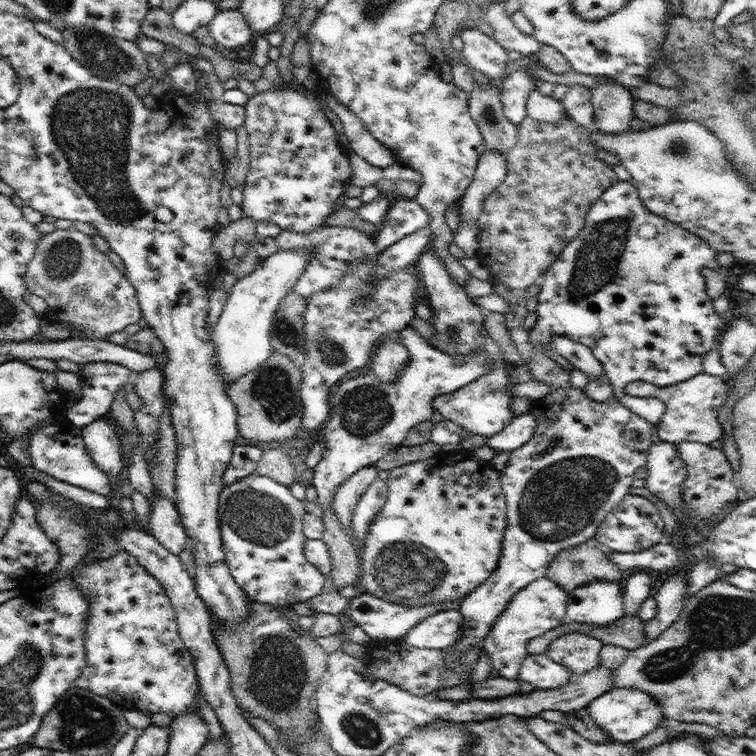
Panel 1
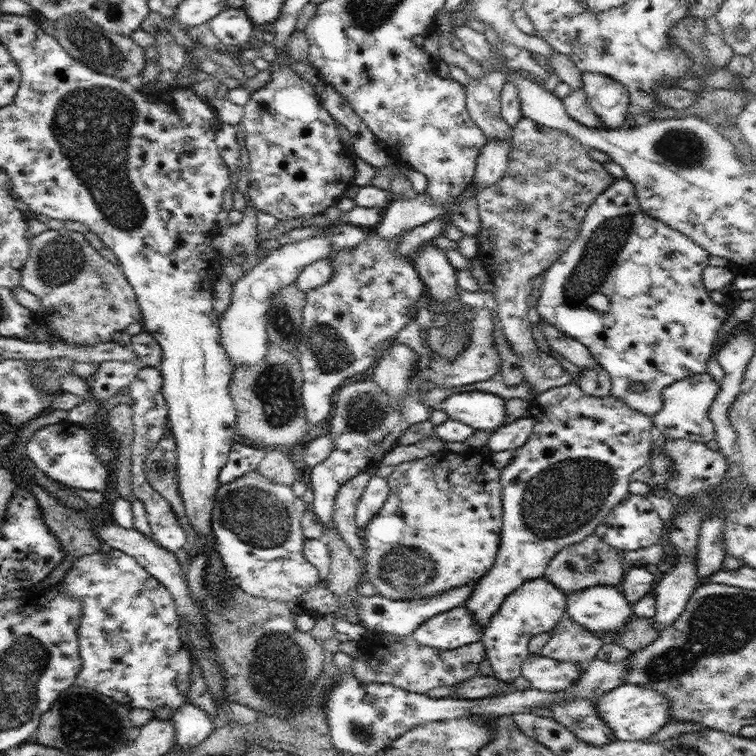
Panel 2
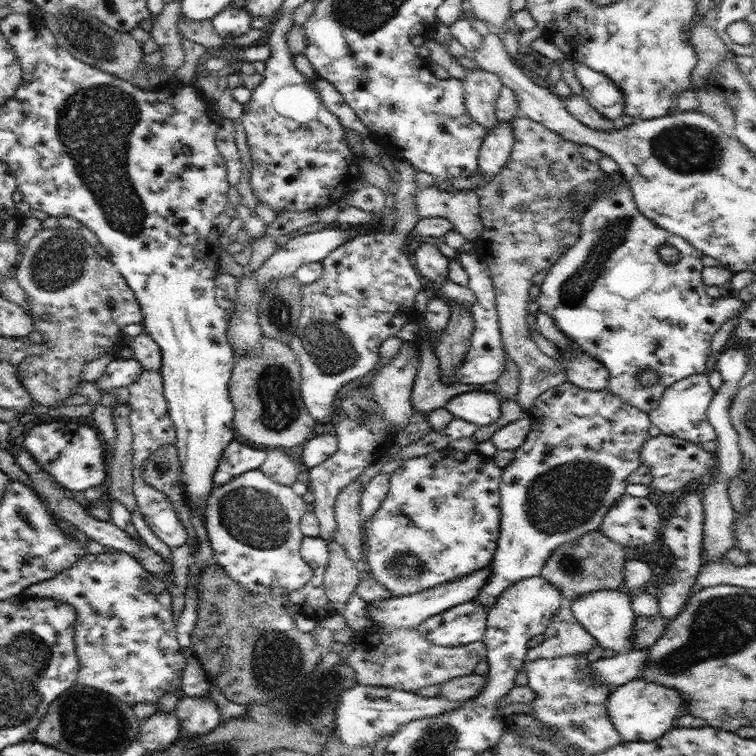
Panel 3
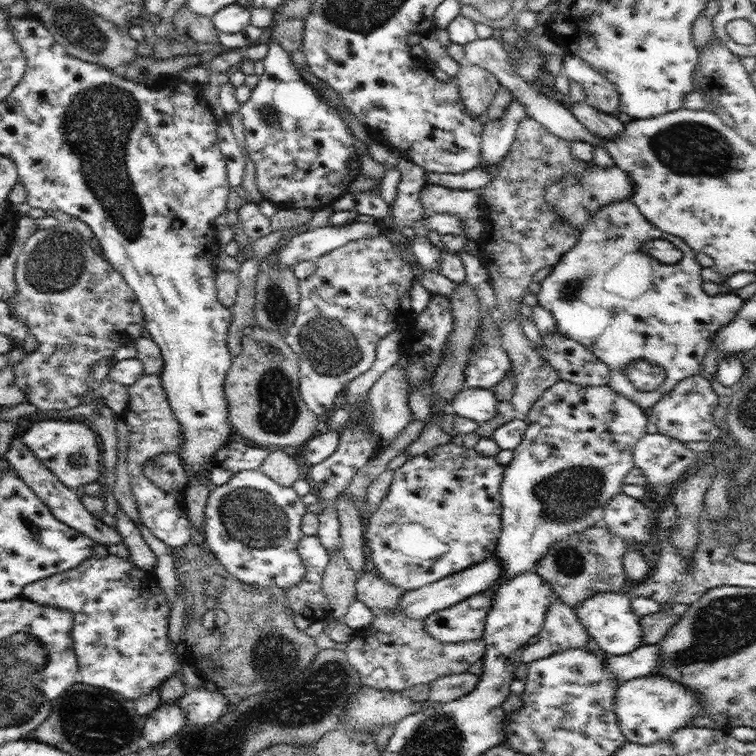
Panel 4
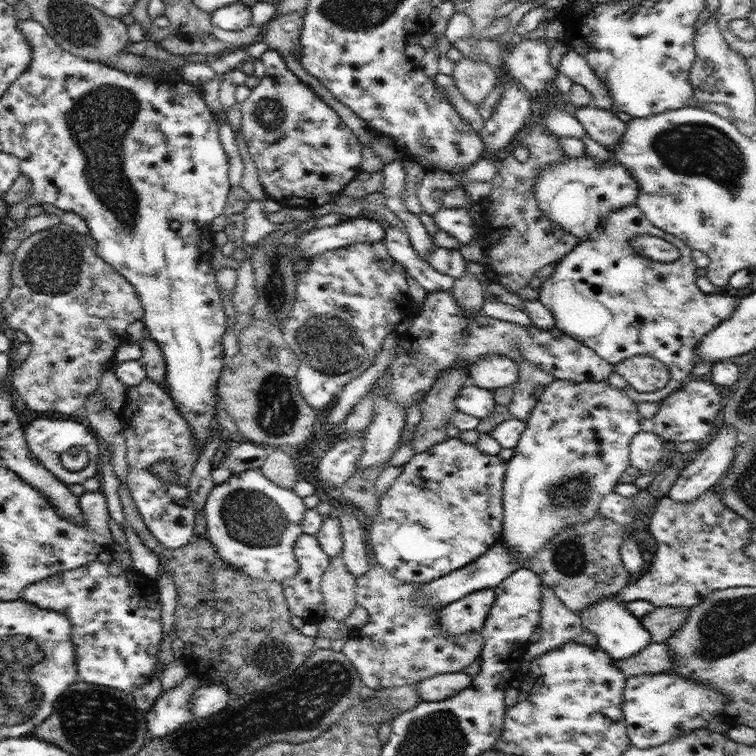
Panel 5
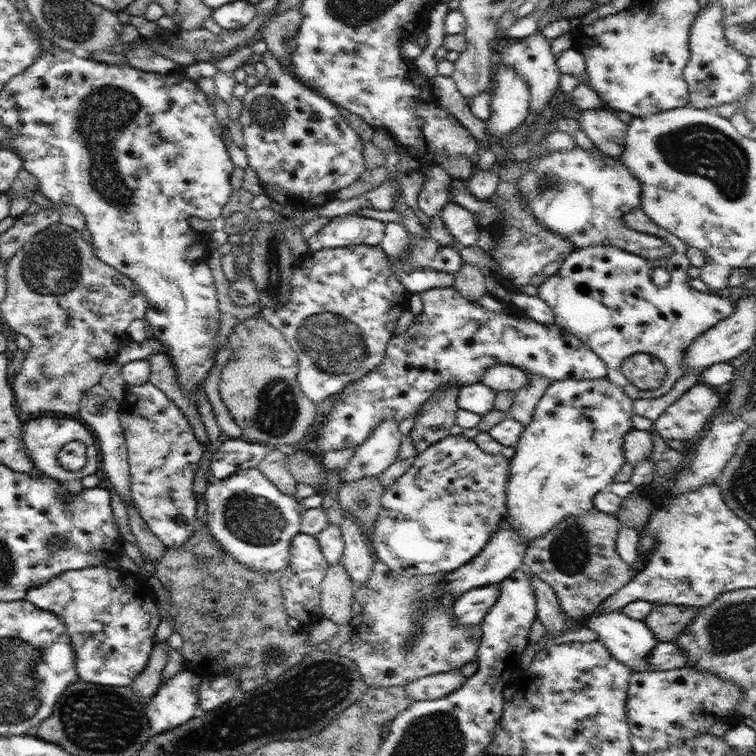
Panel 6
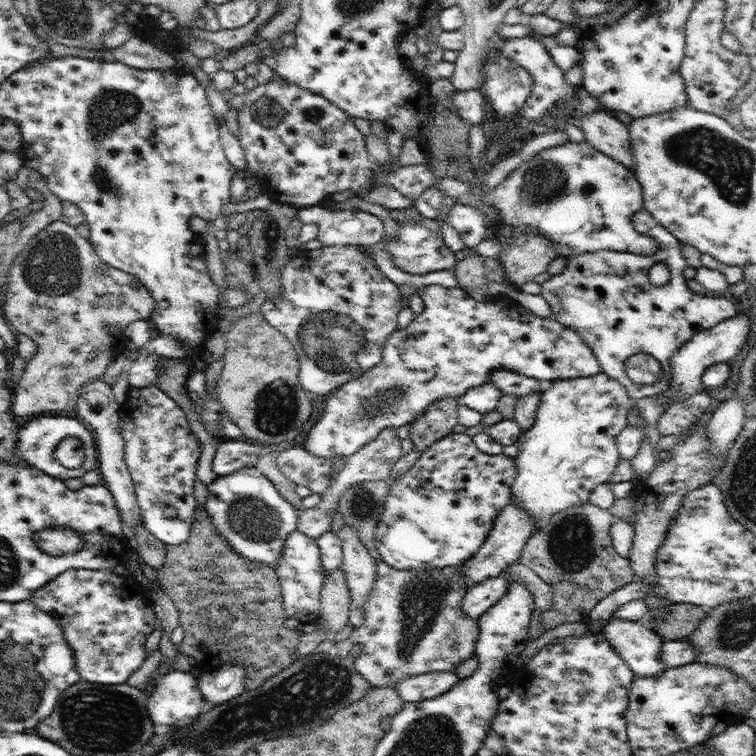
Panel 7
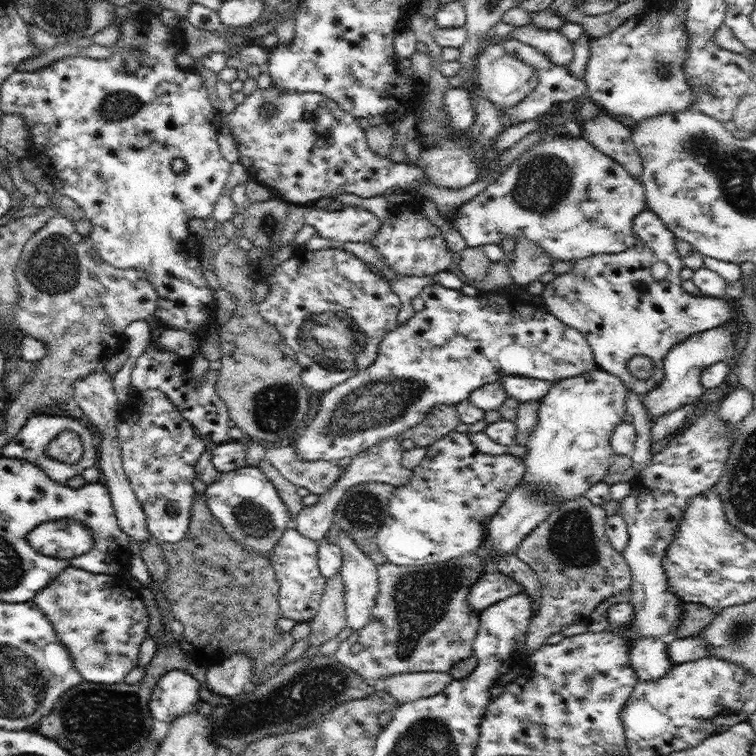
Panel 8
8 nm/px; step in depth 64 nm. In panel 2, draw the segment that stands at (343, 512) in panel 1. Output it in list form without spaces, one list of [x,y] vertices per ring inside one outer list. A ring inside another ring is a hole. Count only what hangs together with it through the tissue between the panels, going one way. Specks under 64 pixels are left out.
[[[368,470],[362,471],[344,483],[335,496],[334,528],[338,529],[340,536],[346,541],[352,552],[357,555],[363,551],[364,543],[360,540],[360,530],[355,519],[355,512],[358,501],[373,475]]]

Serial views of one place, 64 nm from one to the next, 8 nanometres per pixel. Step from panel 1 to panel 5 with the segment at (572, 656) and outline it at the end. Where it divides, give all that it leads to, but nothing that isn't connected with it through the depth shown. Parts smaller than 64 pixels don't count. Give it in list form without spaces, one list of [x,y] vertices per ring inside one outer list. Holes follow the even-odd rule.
[[[543,584],[542,609],[540,609],[540,627],[542,636],[540,641],[530,644],[523,656],[524,661],[532,661],[538,656],[566,643],[574,642],[585,628],[581,624],[581,617],[576,612],[570,612],[554,591]]]

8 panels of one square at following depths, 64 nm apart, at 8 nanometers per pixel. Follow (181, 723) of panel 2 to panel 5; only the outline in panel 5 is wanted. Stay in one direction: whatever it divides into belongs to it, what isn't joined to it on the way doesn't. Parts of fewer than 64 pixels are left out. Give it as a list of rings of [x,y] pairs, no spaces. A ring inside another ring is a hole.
[[[212,681],[210,686],[200,686],[194,690],[190,699],[191,716],[196,720],[208,718],[226,708],[229,701],[226,681]]]

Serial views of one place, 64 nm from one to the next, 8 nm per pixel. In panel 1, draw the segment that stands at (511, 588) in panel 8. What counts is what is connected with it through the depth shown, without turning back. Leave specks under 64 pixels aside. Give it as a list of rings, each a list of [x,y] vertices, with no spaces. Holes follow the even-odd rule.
[[[444,609],[438,614],[424,618],[420,624],[412,627],[404,640],[410,646],[420,649],[446,650],[462,640],[464,619],[458,609]]]

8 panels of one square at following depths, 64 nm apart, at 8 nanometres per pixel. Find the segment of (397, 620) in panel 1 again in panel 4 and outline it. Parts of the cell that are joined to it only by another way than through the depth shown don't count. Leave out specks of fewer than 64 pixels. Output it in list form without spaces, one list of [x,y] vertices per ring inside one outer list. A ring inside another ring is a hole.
[[[493,554],[486,558],[486,560],[483,560],[482,563],[479,562],[470,568],[461,569],[460,572],[454,572],[446,578],[437,580],[432,584],[427,584],[422,588],[406,591],[402,595],[401,601],[398,601],[398,609],[402,610],[402,613],[404,613],[408,619],[424,621],[434,612],[462,603],[464,599],[489,589],[499,581],[502,569],[503,566],[501,566],[499,558]]]

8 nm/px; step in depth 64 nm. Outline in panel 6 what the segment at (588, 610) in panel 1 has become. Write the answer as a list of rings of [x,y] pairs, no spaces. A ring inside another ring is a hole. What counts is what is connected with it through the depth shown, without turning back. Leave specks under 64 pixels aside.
[[[608,612],[608,614],[590,614],[581,622],[582,625],[596,631],[598,640],[606,646],[614,659],[619,660],[631,672],[650,672],[649,662],[647,662],[650,652],[654,650],[654,646],[658,644],[654,633],[648,629],[644,621],[628,618],[622,612]]]

